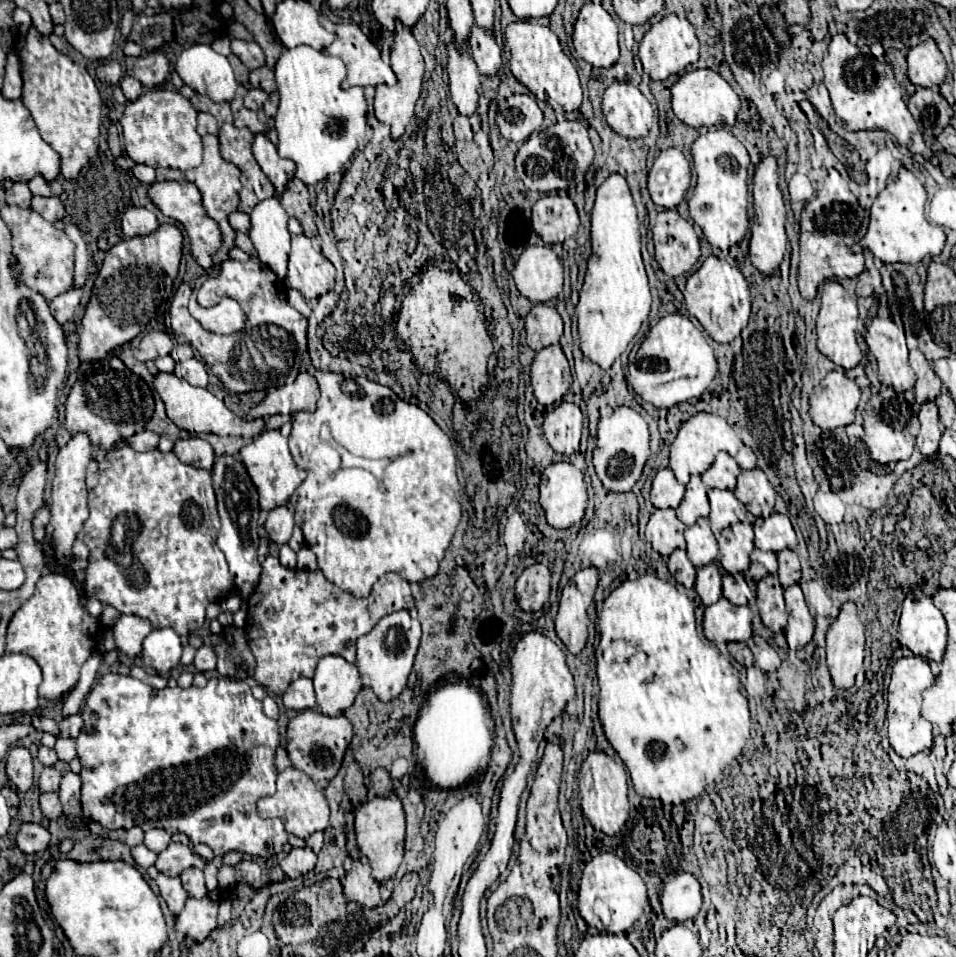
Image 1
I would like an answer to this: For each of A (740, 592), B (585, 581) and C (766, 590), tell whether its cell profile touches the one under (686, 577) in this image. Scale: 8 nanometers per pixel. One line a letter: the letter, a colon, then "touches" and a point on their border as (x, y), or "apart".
A: apart
B: apart
C: apart

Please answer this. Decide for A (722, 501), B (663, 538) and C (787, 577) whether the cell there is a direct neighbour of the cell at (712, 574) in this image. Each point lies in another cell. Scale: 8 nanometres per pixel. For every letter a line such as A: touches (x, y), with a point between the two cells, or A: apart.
A: apart
B: apart
C: apart

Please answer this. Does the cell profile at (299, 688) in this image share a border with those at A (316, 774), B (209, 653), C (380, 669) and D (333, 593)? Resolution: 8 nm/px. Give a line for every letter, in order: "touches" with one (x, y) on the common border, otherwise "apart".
A: touches (305, 709)
B: apart
C: apart
D: touches (292, 680)

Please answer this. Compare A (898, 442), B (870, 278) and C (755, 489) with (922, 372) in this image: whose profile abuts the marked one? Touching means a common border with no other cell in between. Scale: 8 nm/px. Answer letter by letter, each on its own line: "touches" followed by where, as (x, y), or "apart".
A: touches (914, 398)
B: apart
C: apart

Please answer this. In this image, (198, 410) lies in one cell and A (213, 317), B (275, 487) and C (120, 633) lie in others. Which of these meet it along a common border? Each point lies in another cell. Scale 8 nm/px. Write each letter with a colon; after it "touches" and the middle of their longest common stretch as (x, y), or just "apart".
A: apart
B: touches (256, 435)
C: apart

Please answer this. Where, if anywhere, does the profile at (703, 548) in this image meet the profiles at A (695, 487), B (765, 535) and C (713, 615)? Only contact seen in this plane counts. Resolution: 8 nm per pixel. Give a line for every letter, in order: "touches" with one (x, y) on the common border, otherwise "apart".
A: touches (697, 519)
B: apart
C: apart

